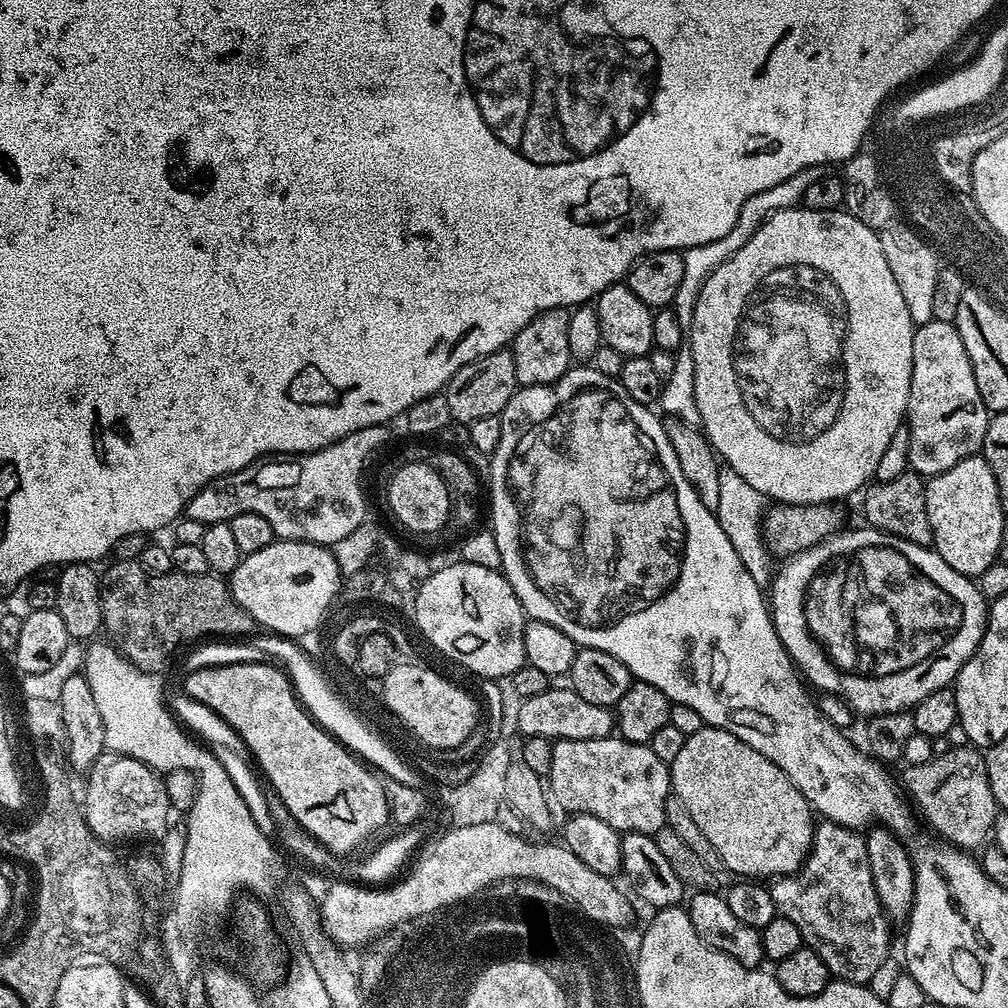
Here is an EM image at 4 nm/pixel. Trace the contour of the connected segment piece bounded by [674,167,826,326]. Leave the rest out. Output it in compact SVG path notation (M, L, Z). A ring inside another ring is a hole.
M823 167L807 168L790 178L786 178L786 182L778 182L778 186L770 186L770 190L762 190L762 194L754 194L746 202L746 206L742 206L742 210L738 214L738 222L734 222L734 226L730 226L730 230L725 236L714 242L706 242L702 246L683 249L686 267L682 273L682 286L678 286L678 294L674 305L678 314L678 322L682 322L685 326L691 325L696 299L708 275L722 262L729 260L758 231L768 217L774 215L775 212L781 212L783 208L797 207L804 199L806 186L810 186L810 182L818 182L818 178L825 175L826 172Z

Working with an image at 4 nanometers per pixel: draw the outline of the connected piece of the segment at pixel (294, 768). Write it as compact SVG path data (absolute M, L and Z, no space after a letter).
M267 662L262 664L223 664L220 667L201 667L196 671L189 671L183 677L183 693L189 695L190 698L197 699L198 702L204 703L210 710L217 712L224 719L229 726L243 740L243 747L252 751L254 759L260 763L260 768L264 771L266 779L272 783L272 788L276 791L276 796L281 800L282 808L289 812L307 832L307 835L316 839L319 844L323 844L325 848L335 854L343 854L342 852L352 852L360 843L363 842L367 836L372 836L384 823L388 824L390 817L388 811L387 800L384 795L384 786L381 781L376 781L378 778L375 771L369 770L355 755L340 743L339 740L333 739L328 732L324 731L319 724L308 714L302 707L300 700L293 689L293 685L287 675L275 663Z

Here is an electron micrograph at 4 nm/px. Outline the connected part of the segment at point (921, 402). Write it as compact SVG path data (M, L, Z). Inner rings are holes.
M927 320L913 331L912 337L914 350L910 374L910 398L906 413L906 427L910 438L908 466L911 471L918 472L925 478L931 478L939 472L950 470L950 466L968 456L977 455L983 449L990 413L982 402L982 394L978 394L978 382L974 382L974 370L970 366L966 346L962 346L962 338L955 323Z

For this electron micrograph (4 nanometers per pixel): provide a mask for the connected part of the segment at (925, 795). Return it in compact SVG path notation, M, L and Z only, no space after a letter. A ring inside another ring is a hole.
M963 747L952 748L933 760L924 760L921 764L906 769L902 788L910 800L912 795L911 803L915 811L919 815L921 812L925 822L934 831L940 832L941 841L961 850L973 850L984 839L989 839L998 809L994 794L990 790L984 756L975 747Z

